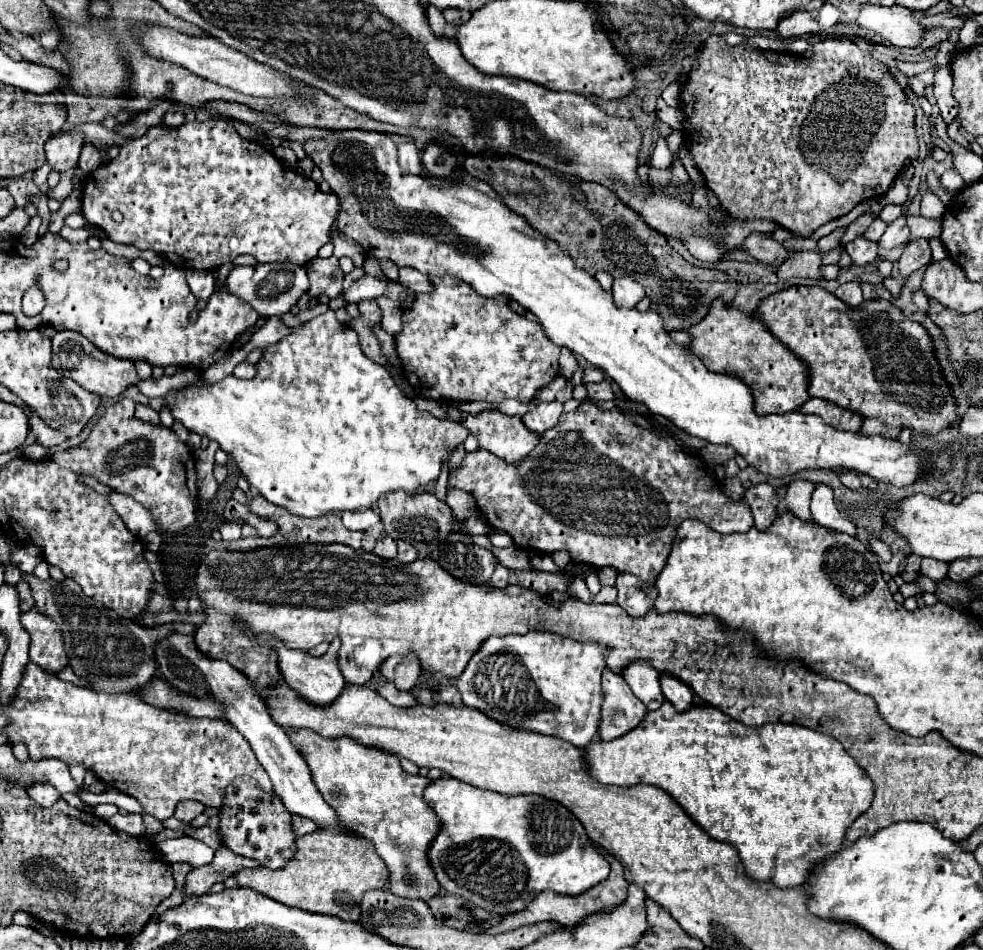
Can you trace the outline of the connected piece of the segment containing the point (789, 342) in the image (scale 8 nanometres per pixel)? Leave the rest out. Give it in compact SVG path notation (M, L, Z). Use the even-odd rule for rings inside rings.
M790 286L764 298L754 312L778 342L790 348L790 352L806 364L810 374L810 396L824 398L864 418L880 418L884 424L900 430L908 428L916 434L924 434L926 438L940 434L958 422L958 402L952 394L952 386L942 376L940 362L934 352L934 340L922 324L908 320L900 308L884 298L864 300L862 306L846 310L822 308L820 302L840 300L820 286Z

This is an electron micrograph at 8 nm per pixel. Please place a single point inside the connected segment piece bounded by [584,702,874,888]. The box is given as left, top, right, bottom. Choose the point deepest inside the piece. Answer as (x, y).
(783, 795)

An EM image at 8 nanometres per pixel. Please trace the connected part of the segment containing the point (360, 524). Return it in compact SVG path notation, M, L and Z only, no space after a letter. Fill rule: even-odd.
M364 510L364 512L342 512L342 522L348 530L370 530L380 522L380 516L376 510Z

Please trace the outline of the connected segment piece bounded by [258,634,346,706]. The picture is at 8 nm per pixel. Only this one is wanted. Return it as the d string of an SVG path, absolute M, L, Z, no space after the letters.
M262 634L258 636L258 642L262 644L268 644L268 646L274 646L278 650L278 664L280 664L280 672L284 676L284 682L296 690L304 700L308 700L310 704L316 704L316 706L328 706L332 704L338 694L344 692L346 688L346 682L344 682L344 676L338 668L338 642L332 642L328 652L320 658L312 658L310 654L306 652L300 652L300 650L290 650L286 646L282 646L278 640L270 638L268 634Z

